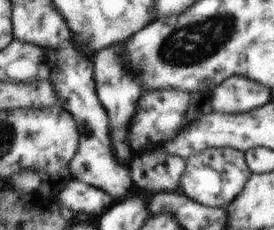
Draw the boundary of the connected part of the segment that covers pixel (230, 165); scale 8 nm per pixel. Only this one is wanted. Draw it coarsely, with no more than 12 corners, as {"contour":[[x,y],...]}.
{"contour":[[209,147],[186,159],[179,191],[227,207],[252,172],[245,151]]}

